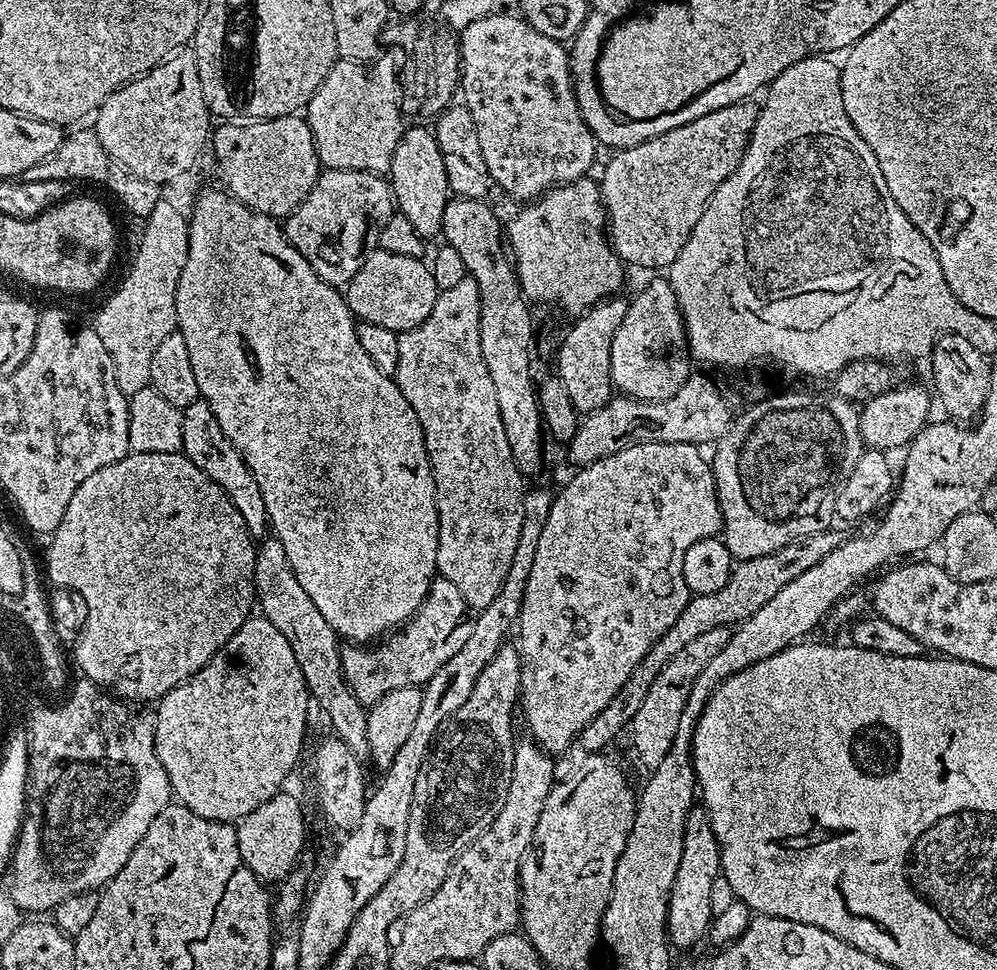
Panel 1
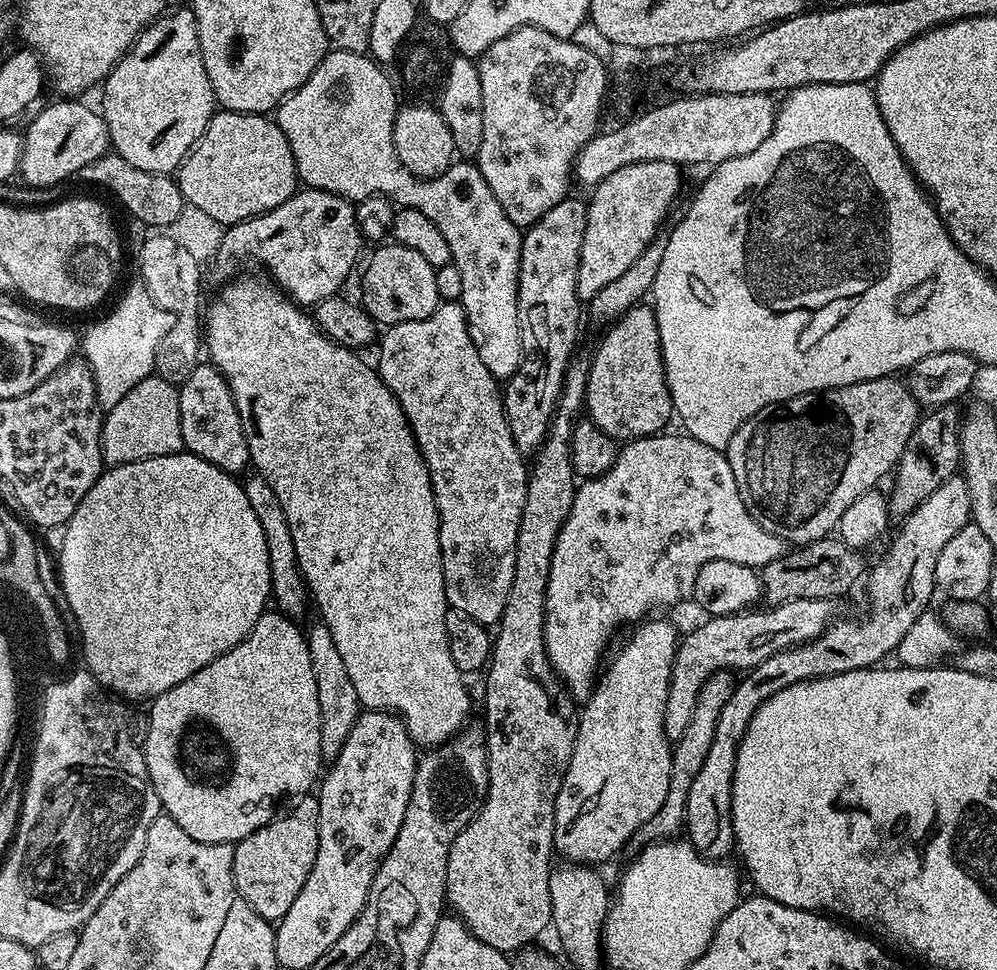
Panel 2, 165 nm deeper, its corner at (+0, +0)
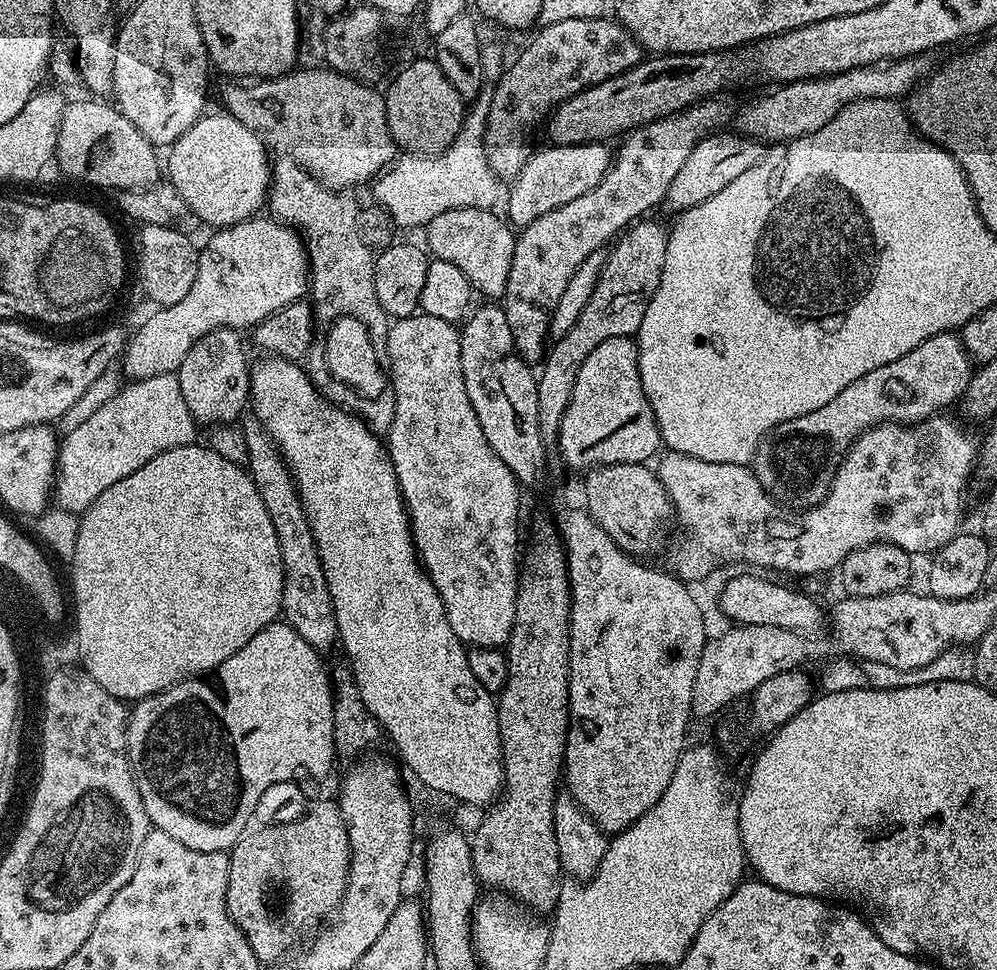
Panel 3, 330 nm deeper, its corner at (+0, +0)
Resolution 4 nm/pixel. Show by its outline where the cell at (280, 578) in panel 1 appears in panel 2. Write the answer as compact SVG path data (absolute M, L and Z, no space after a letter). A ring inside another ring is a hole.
M259 474L245 475L242 483L246 490L246 499L254 510L258 522L262 525L262 534L266 537L266 550L270 554L270 582L272 583L271 599L275 607L289 618L300 618L310 608L310 593L305 585L304 577L294 554L294 538L290 538L290 525L286 523L286 514L282 510L282 502L278 502L278 494L270 487L270 482Z

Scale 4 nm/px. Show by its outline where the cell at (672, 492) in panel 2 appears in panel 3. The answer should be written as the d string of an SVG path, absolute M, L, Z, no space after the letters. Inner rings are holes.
M937 414L934 416L927 416L925 420L919 420L916 424L893 424L891 422L886 423L884 425L877 425L874 428L869 429L864 432L858 439L856 439L855 443L852 444L851 448L849 448L847 455L844 456L843 463L840 464L839 471L836 472L835 479L832 480L832 486L828 493L826 494L826 498L821 504L816 504L812 508L805 508L799 514L792 514L796 516L783 516L780 511L782 511L781 505L777 503L773 497L769 496L768 491L764 489L762 486L762 482L758 482L758 478L756 477L756 473L752 471L751 467L746 464L727 464L726 462L702 462L702 458L694 458L690 454L686 454L685 452L673 452L671 450L665 451L663 455L659 457L660 460L660 468L658 467L658 475L660 481L662 482L662 486L668 492L668 497L672 500L672 507L674 509L674 518L676 522L680 522L681 526L684 527L684 535L682 535L674 544L667 545L668 548L668 564L667 567L670 569L673 576L678 577L678 579L685 582L693 582L692 580L704 580L708 575L711 574L712 571L715 570L719 564L753 564L753 569L756 570L764 570L760 568L773 568L776 572L789 572L792 576L816 576L819 572L828 572L831 570L839 569L840 563L846 558L846 554L850 554L854 550L858 550L859 548L864 548L868 544L878 544L878 543L886 543L893 544L894 546L898 546L902 550L906 550L910 554L917 554L916 552L925 552L925 554L931 554L939 550L942 546L946 546L946 542L950 542L954 539L955 536L961 531L962 525L960 523L964 520L964 502L962 500L962 496L964 494L964 490L968 486L968 478L971 479L972 469L974 463L976 461L976 457L978 455L978 444L972 441L972 436L968 432L962 432L961 426L950 416L944 416L948 414Z

